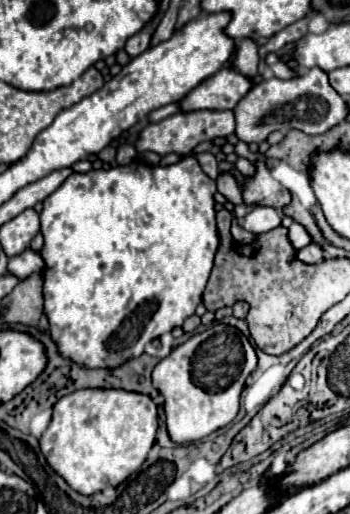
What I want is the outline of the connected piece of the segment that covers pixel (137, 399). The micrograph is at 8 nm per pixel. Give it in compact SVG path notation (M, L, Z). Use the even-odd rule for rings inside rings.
M79 389L61 397L53 407L53 419L41 435L41 451L47 463L79 493L93 495L109 485L119 485L147 459L157 431L157 405L149 395L123 389Z

